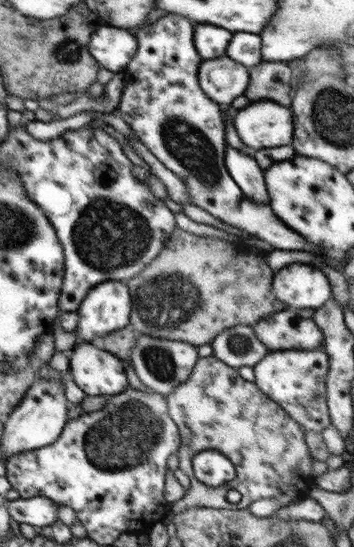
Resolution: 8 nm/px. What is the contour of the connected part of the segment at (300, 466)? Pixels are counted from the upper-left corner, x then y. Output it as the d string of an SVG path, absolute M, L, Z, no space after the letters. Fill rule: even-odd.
M213 355L198 358L192 374L167 397L168 415L178 426L182 438L177 452L179 468L184 475L188 475L191 481L191 488L186 491L185 495L170 505L170 511L173 514L184 512L186 508L192 507L242 510L248 508L254 501L265 497L276 497L283 506L288 506L291 501L302 500L314 485L315 480L310 476L312 460L301 425L290 418L280 405L272 402L253 382L243 379L236 368L230 367ZM208 450L215 450L224 455L234 464L237 471L237 477L220 488L210 487L198 481L193 472L194 456ZM230 489L236 489L241 493L242 497L239 502L228 502L226 493Z

